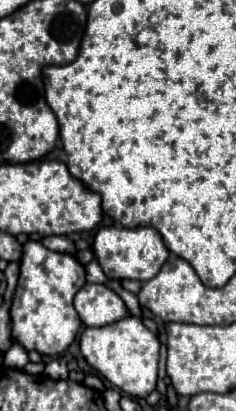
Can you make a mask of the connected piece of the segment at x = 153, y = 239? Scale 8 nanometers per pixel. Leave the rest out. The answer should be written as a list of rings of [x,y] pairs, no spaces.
[[[102,227],[94,239],[94,253],[96,259],[106,273],[108,279],[138,279],[148,281],[154,277],[164,261],[168,259],[170,251],[162,241],[162,235],[154,227],[138,227],[138,229],[118,229],[118,227]]]

